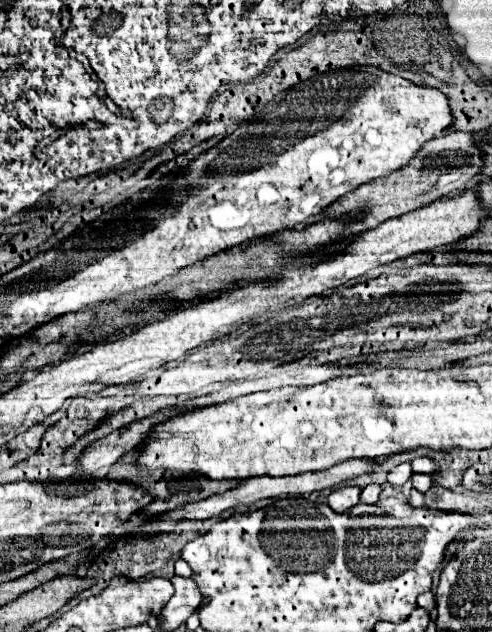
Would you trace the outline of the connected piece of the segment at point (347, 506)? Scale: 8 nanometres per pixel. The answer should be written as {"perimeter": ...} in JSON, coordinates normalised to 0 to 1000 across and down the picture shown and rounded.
{"perimeter":[[[722,769],[685,772],[685,775],[677,775],[677,778],[669,782],[665,797],[669,797],[681,810],[697,813],[697,810],[705,810],[705,807],[713,807],[717,801],[730,797],[730,782],[734,782],[734,775],[722,772]]]}

